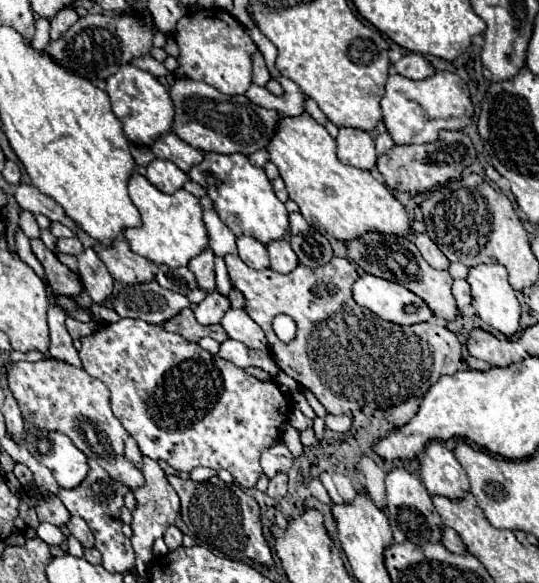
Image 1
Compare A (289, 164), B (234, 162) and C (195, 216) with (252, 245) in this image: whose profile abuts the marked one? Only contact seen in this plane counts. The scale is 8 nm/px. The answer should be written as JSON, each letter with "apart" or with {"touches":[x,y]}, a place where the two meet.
{"A":"apart","B":{"touches":[254,238]},"C":"apart"}

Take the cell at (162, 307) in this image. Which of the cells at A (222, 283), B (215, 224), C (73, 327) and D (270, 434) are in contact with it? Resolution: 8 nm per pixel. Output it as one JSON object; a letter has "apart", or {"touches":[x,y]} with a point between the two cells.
{"A":"apart","B":"apart","C":"apart","D":{"touches":[143,320]}}

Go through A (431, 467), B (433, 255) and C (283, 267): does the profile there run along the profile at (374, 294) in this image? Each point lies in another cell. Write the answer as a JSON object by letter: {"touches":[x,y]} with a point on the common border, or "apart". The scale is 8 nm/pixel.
{"A":"apart","B":"apart","C":"apart"}

